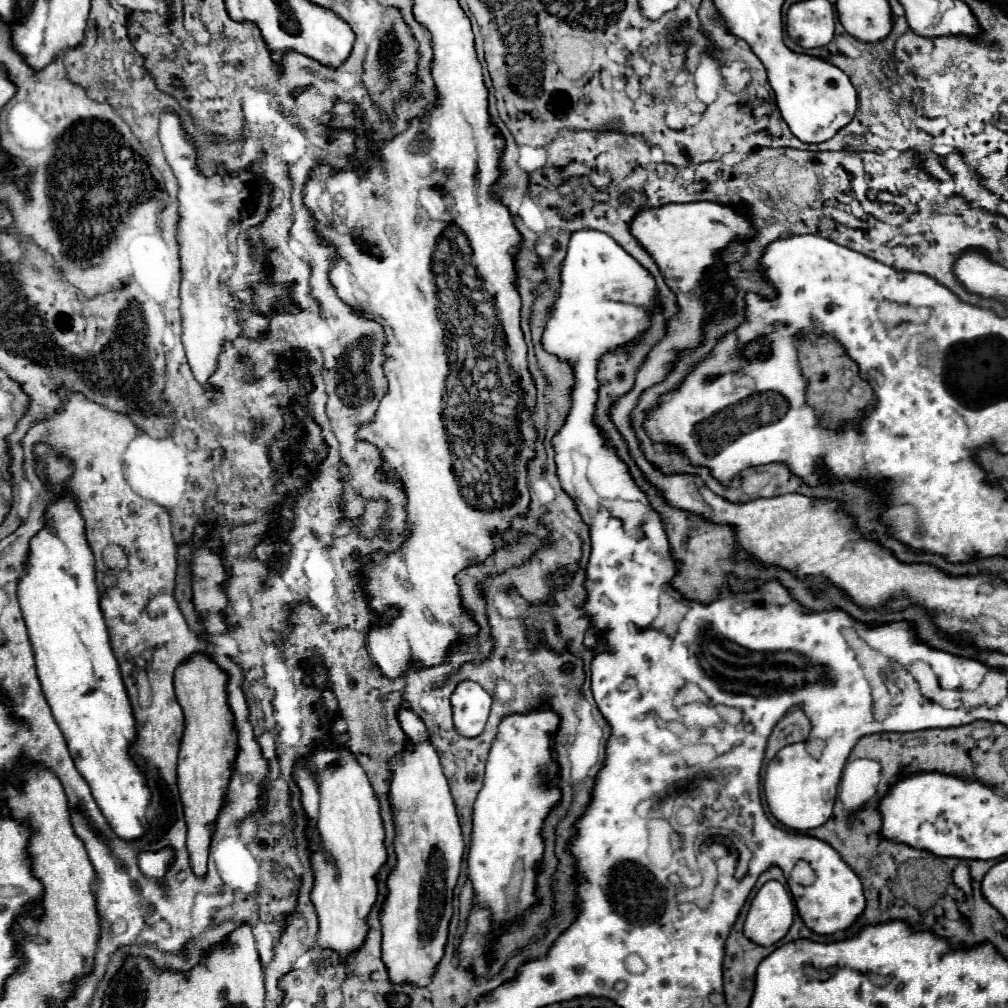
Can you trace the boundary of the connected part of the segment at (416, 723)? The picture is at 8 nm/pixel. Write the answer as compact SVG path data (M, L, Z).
M407 706L399 712L399 722L403 732L407 734L409 742L401 756L391 760L391 806L395 816L395 852L397 852L397 866L393 868L387 886L389 896L381 910L381 924L383 924L383 960L389 972L391 984L413 984L417 988L429 986L433 980L433 972L441 962L447 946L449 936L449 922L453 918L453 890L459 880L461 862L465 854L463 832L459 826L459 818L455 812L453 796L449 792L449 784L441 772L439 756L435 748L429 744L429 736L425 724L411 712Z

